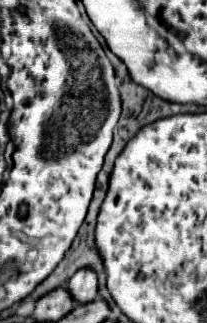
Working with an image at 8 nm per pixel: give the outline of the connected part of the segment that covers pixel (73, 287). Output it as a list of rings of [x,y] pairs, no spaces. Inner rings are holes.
[[[91,269],[77,271],[67,283],[67,291],[77,303],[91,303],[97,297],[97,275]]]

